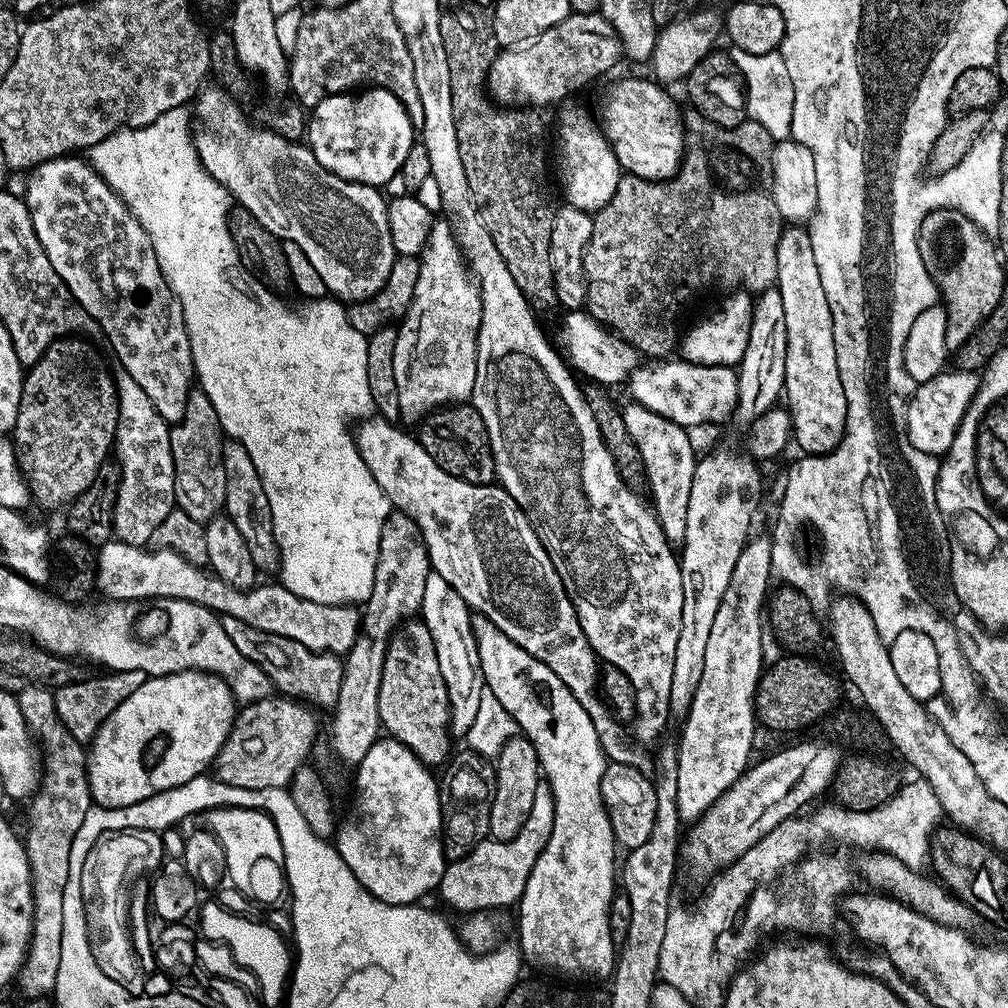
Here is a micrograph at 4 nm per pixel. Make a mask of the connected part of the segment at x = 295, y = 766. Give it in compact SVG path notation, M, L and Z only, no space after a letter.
M273 694L253 704L245 704L236 713L230 734L214 761L215 779L226 782L226 786L238 786L246 790L261 792L267 788L288 788L294 774L305 763L316 740L316 716L307 703L283 694Z

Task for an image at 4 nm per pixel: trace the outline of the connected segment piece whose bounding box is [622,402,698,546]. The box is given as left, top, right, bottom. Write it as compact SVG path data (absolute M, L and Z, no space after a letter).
M632 402L629 405L628 409L623 409L622 415L626 430L640 452L642 472L652 491L651 507L668 543L673 546L683 545L686 538L686 506L690 506L690 482L694 482L698 452L692 449L689 429L667 420L662 414L651 412L649 408L643 408L641 404Z

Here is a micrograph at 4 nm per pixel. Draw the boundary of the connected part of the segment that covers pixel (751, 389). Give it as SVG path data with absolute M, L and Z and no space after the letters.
M774 286L764 289L755 299L752 309L752 326L750 338L746 346L746 354L738 365L738 398L740 403L736 406L735 415L741 416L745 422L756 420L764 412L771 408L781 399L784 391L784 375L786 374L786 310L783 309L782 294Z

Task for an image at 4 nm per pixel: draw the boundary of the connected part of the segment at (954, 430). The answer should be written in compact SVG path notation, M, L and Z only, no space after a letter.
M959 370L939 372L937 376L930 378L930 382L915 385L912 395L906 400L909 404L906 426L910 442L926 454L943 457L950 450L979 385L980 376L977 373Z

